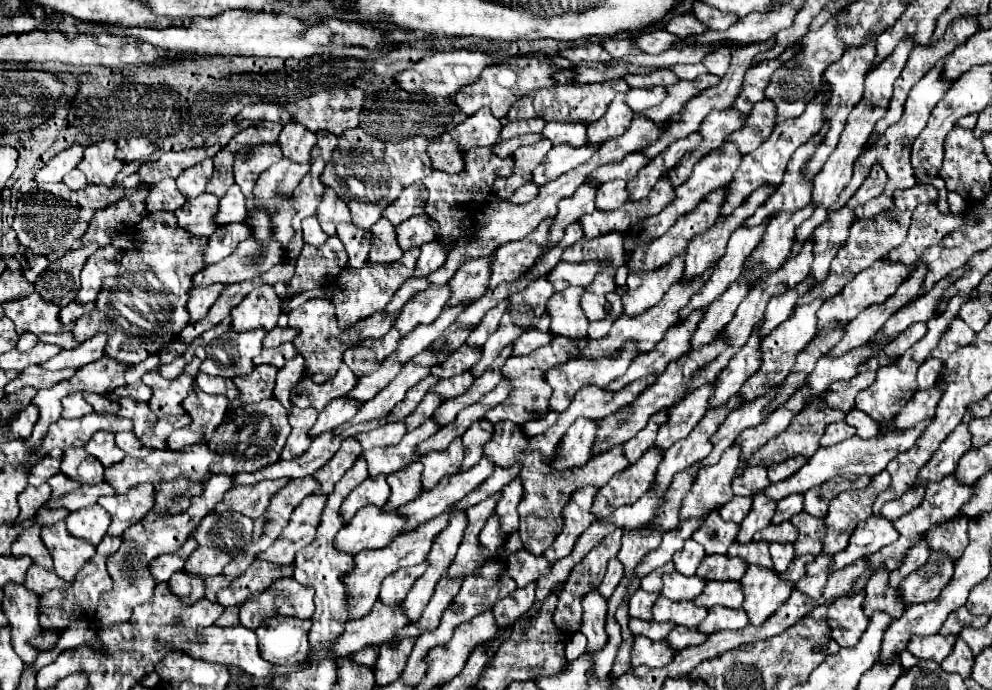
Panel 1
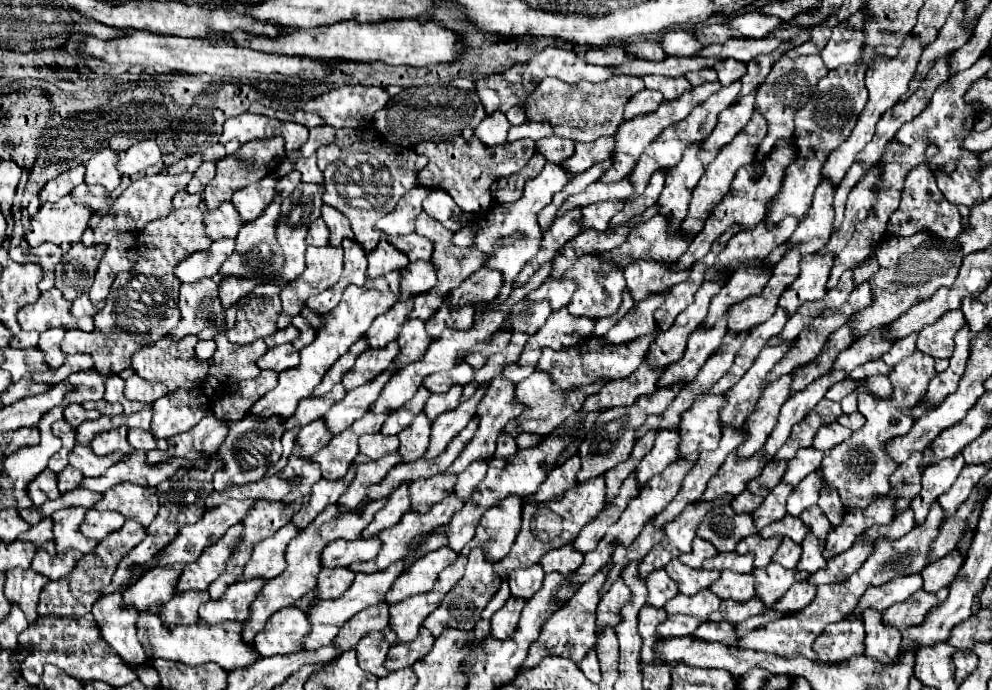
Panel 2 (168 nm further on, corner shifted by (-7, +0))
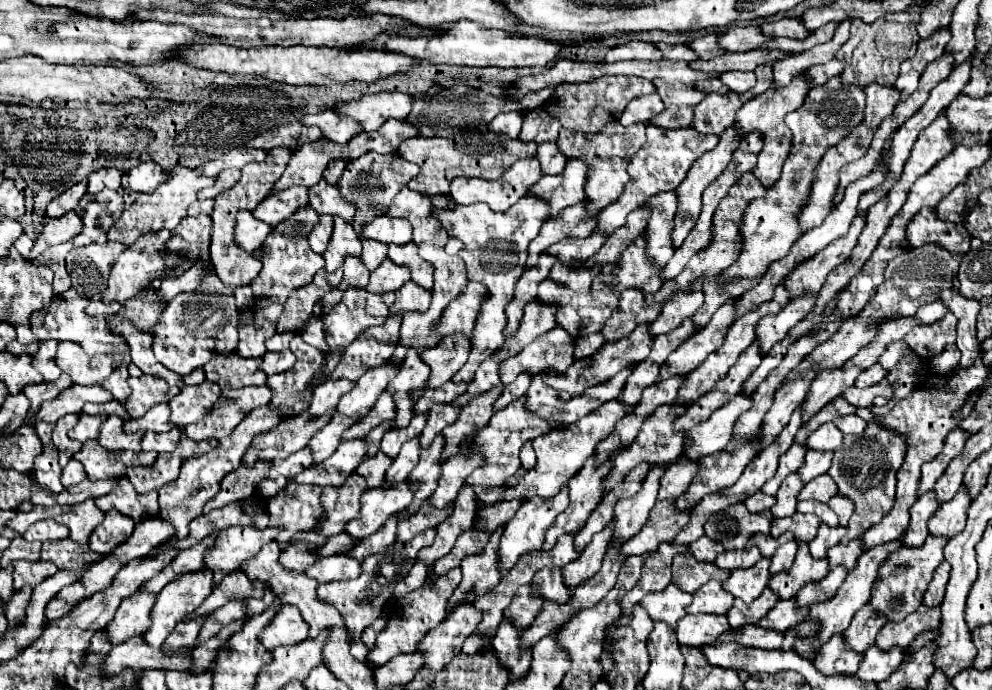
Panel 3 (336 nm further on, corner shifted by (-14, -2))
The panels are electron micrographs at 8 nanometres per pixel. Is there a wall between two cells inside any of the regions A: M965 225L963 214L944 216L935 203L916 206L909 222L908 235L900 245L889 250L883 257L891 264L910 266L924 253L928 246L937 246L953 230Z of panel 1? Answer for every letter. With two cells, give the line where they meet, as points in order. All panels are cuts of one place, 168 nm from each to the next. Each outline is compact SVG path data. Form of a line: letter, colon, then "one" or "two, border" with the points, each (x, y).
A: one

